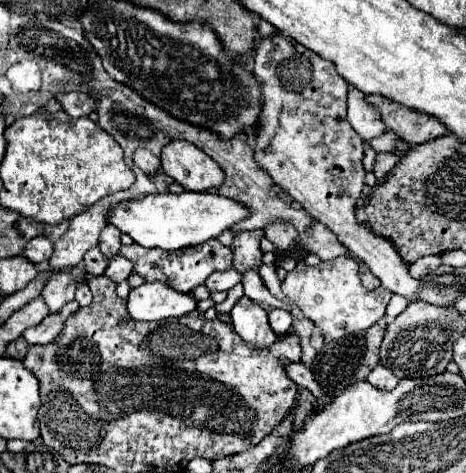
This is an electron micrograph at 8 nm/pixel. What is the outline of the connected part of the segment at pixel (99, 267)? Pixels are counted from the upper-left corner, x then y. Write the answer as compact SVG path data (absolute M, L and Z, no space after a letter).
M98 247L92 248L86 253L86 257L84 257L84 269L88 271L88 277L102 275L106 267L108 267L108 259L100 253Z

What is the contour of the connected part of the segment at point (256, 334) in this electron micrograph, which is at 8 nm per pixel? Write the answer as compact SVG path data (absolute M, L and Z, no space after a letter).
M242 297L234 305L230 315L232 315L232 323L234 323L236 333L246 343L256 345L256 347L268 347L278 339L276 333L270 329L268 313L260 305L256 305L254 301L250 301L248 297Z

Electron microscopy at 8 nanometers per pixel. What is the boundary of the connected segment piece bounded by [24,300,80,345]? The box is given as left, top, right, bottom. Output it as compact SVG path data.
M76 300L66 303L58 313L50 313L40 325L26 329L26 331L24 331L24 339L28 339L30 345L46 345L46 343L50 343L50 341L62 331L64 321L66 321L74 311L78 311L78 307L80 307L80 305L76 303Z

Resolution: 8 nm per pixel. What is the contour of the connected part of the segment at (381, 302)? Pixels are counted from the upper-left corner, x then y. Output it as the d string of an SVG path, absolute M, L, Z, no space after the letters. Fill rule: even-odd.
M348 255L332 261L322 261L316 267L308 267L300 261L296 269L286 275L282 283L282 293L322 329L326 339L334 339L336 331L364 331L372 327L385 315L388 301L394 295L384 287L378 287L374 291L364 289L358 277L358 263ZM352 303L356 303L356 307Z

